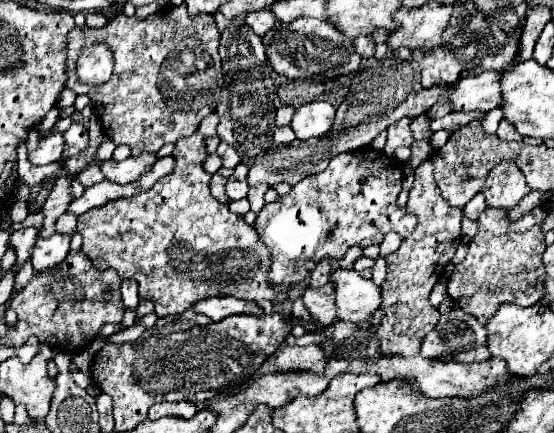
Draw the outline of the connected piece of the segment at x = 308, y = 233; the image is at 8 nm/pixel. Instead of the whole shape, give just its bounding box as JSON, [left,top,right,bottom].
[254,148,418,282]

